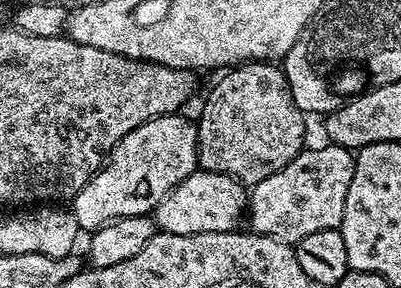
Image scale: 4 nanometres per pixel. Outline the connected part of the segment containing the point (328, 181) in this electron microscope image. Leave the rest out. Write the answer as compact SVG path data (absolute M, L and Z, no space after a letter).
M323 143L320 149L304 148L281 171L261 179L249 193L250 228L279 241L297 243L316 231L338 229L345 211L345 194L353 179L352 150Z

